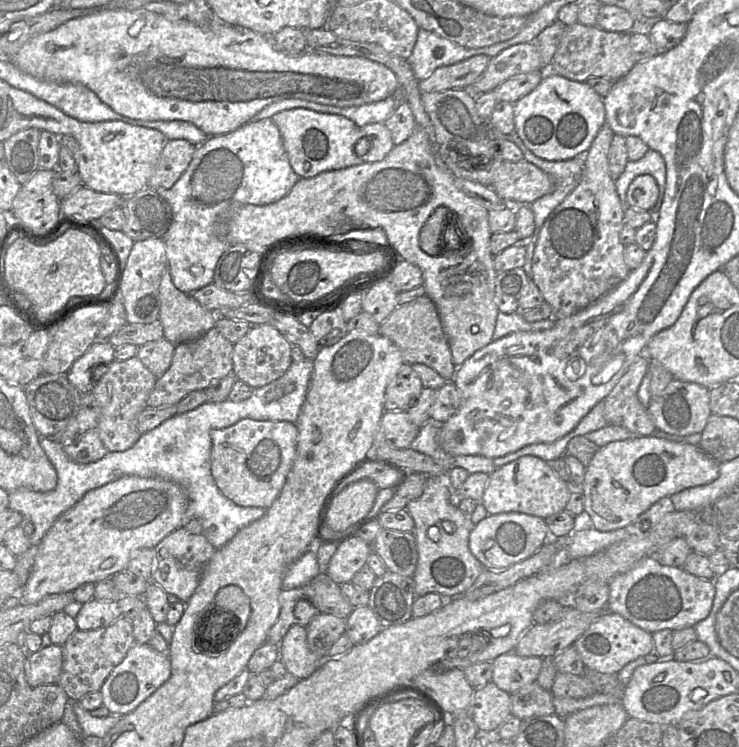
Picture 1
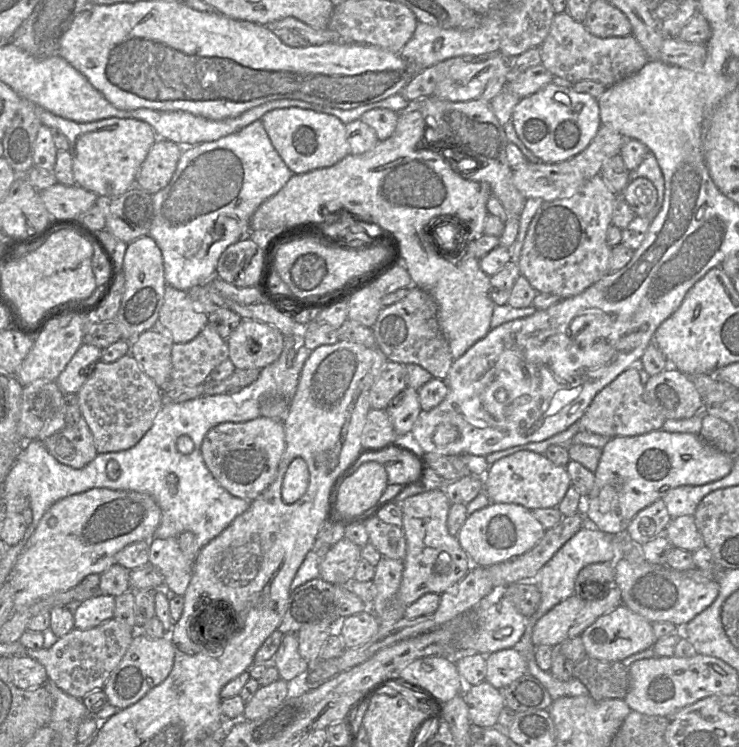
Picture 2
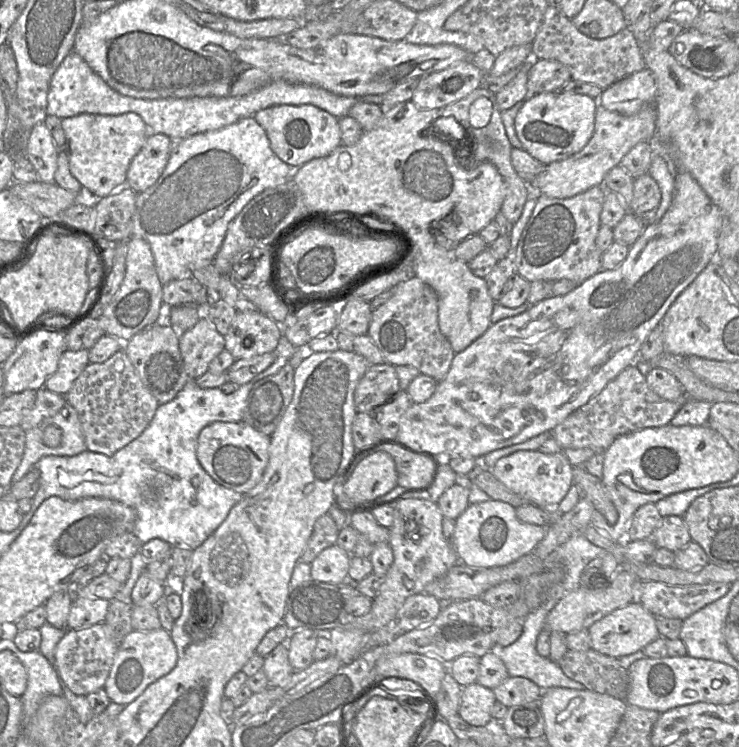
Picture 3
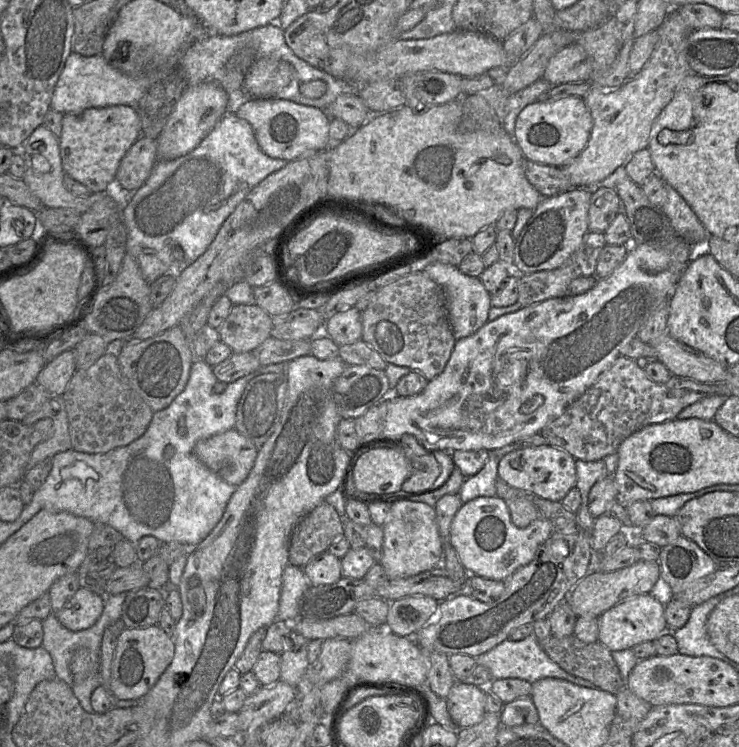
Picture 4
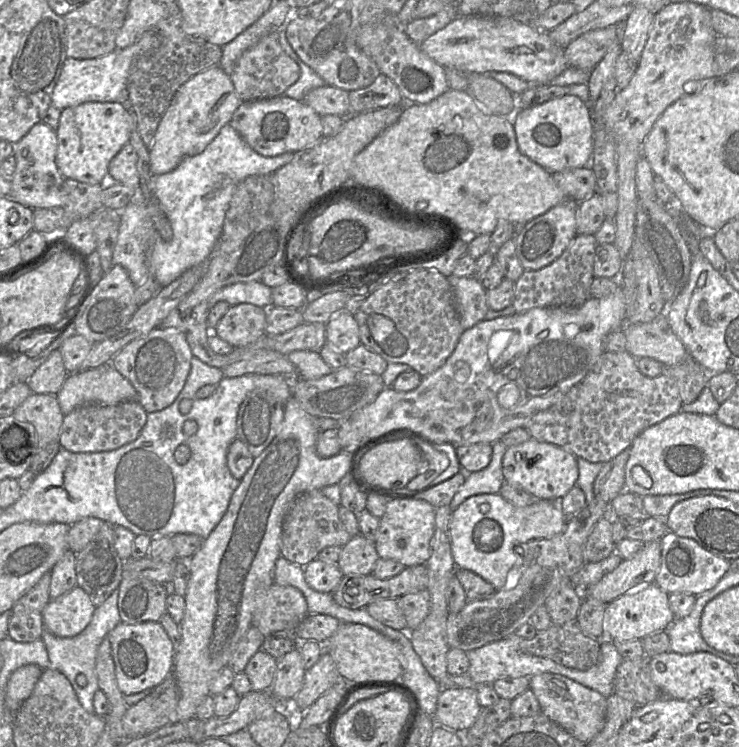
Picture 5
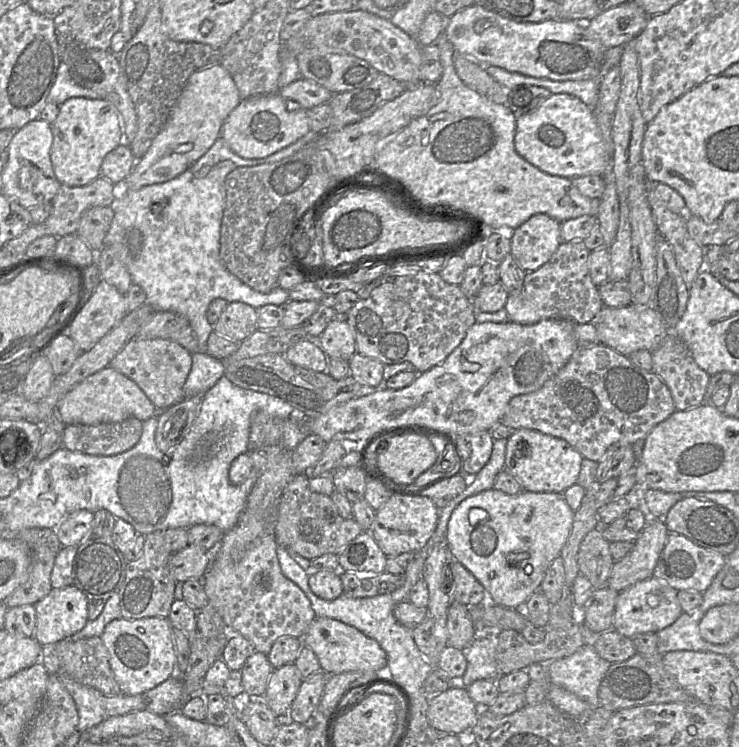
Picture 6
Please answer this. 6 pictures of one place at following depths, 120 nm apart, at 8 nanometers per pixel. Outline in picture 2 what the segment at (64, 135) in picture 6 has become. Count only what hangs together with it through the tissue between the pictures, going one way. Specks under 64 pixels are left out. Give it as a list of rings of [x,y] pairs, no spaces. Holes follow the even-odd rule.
[[[39,109],[39,118],[42,125],[56,128],[67,137],[76,184],[95,193],[100,199],[119,197],[135,185],[138,170],[158,139],[148,123],[136,119],[112,117],[76,123],[44,109]]]

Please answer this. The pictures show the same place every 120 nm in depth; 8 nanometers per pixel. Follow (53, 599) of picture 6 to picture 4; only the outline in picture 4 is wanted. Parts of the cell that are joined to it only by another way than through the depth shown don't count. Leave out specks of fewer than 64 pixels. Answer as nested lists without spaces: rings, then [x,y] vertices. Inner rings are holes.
[[[80,587],[76,591],[76,593],[72,596],[72,598],[65,603],[65,605],[61,610],[57,611],[56,613],[52,613],[51,611],[51,614],[54,614],[55,617],[65,628],[71,631],[79,631],[93,626],[101,616],[103,609],[104,609],[104,600],[101,596],[97,595],[96,593],[90,590]]]

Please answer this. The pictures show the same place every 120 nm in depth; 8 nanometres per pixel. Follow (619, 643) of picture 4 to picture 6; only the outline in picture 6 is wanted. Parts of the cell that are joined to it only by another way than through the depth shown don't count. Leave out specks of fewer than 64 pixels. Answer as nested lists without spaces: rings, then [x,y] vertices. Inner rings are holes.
[[[654,575],[631,585],[618,595],[612,629],[628,638],[644,633],[657,633],[673,624],[683,613],[677,596],[676,589]]]

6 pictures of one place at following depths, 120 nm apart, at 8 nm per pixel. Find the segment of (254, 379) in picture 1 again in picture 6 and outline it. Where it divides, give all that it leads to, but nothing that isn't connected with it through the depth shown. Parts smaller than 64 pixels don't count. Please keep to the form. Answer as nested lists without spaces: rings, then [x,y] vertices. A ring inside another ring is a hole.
[[[230,302],[213,330],[232,341],[241,343],[257,330],[257,309],[244,302]]]

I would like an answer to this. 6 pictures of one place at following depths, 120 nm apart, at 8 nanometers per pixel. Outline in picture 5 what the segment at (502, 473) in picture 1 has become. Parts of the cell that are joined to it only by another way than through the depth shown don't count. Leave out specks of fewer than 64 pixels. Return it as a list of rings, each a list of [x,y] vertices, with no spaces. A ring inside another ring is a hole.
[[[529,439],[518,445],[507,447],[502,460],[506,482],[519,486],[536,500],[559,501],[576,485],[579,476],[577,457],[561,447]]]

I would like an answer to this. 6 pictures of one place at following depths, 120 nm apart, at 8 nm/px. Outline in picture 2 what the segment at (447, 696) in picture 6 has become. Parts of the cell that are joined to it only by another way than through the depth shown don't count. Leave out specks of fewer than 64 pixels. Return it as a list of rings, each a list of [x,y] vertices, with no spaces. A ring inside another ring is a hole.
[[[487,681],[474,686],[466,686],[463,693],[468,706],[472,724],[480,727],[492,727],[498,723],[501,710],[505,707],[500,691]]]

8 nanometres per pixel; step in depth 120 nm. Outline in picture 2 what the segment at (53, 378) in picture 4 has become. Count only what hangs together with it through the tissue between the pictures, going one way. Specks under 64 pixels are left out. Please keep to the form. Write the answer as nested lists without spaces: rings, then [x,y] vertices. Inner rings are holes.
[[[83,343],[55,380],[61,390],[64,393],[77,394],[93,365],[101,360],[101,353],[102,349]]]

